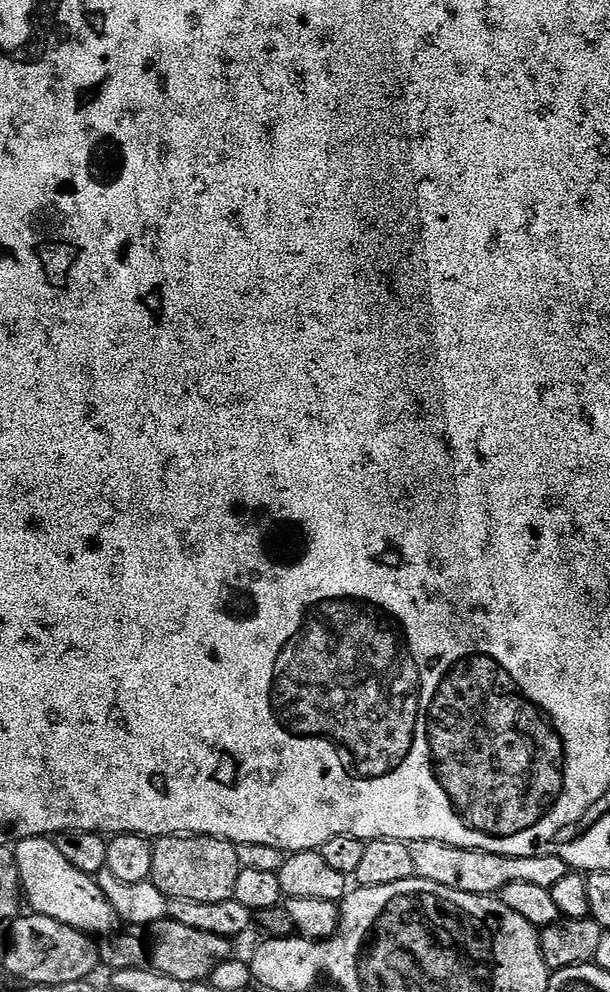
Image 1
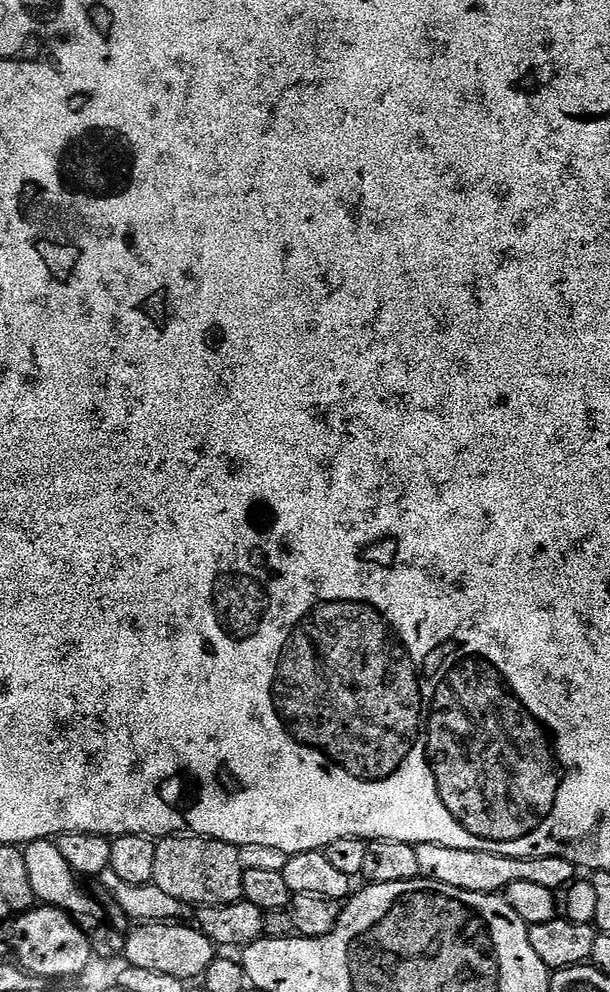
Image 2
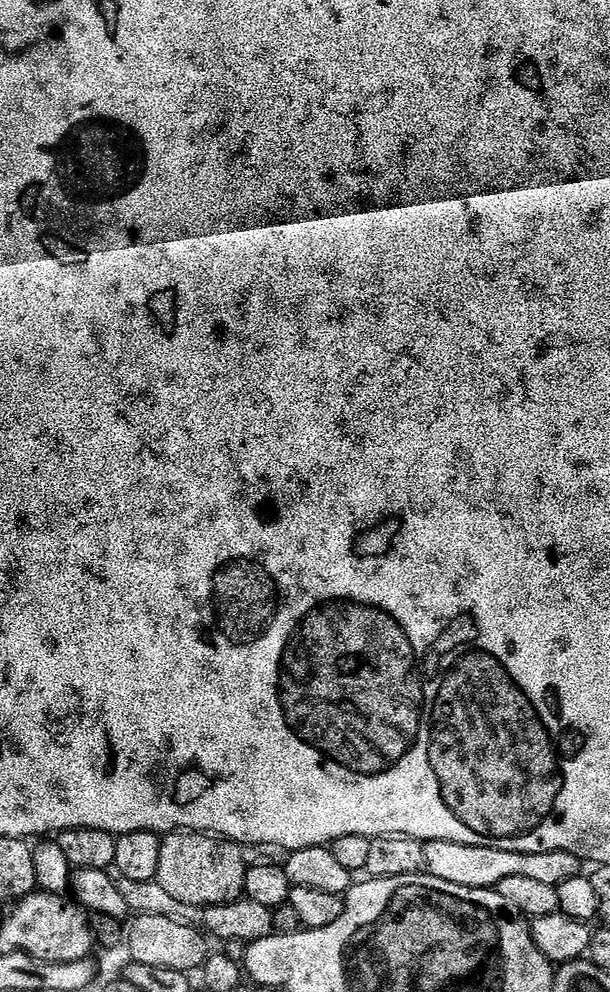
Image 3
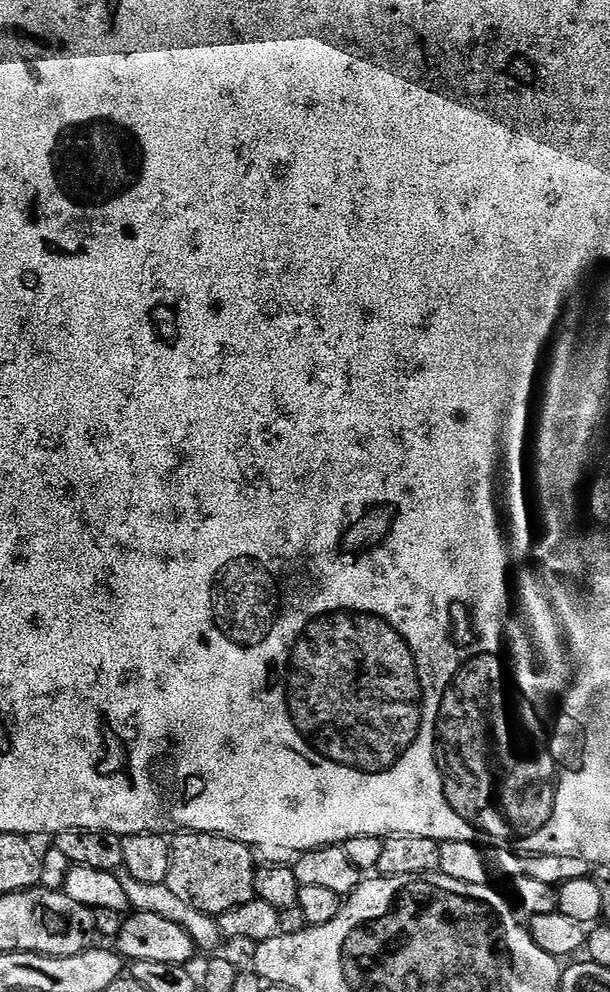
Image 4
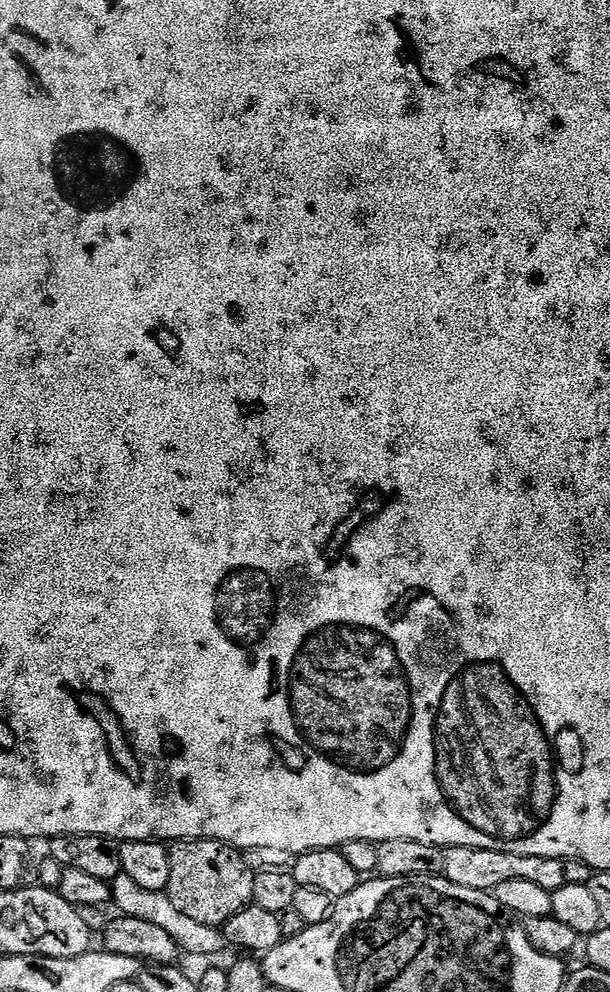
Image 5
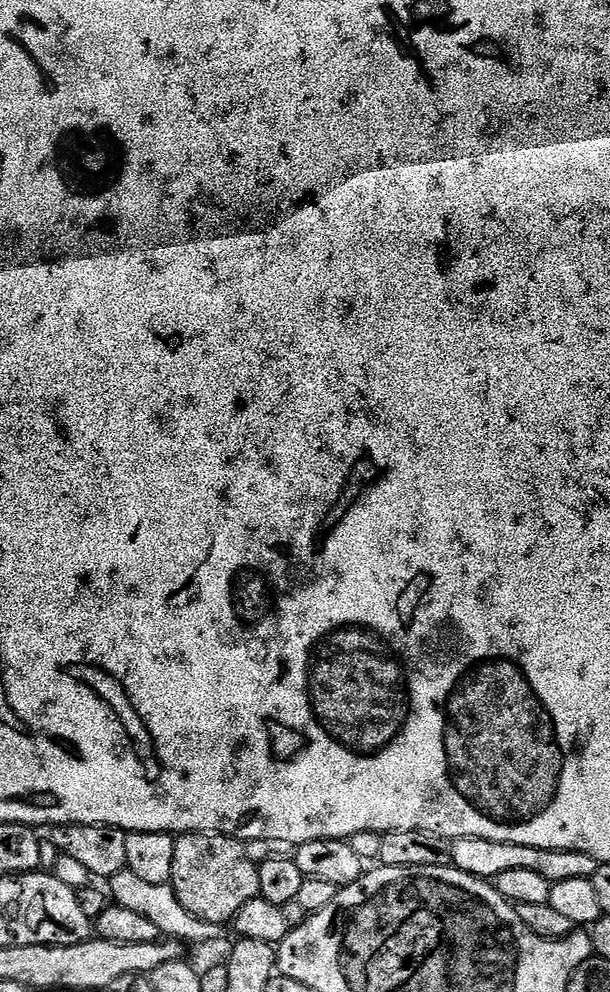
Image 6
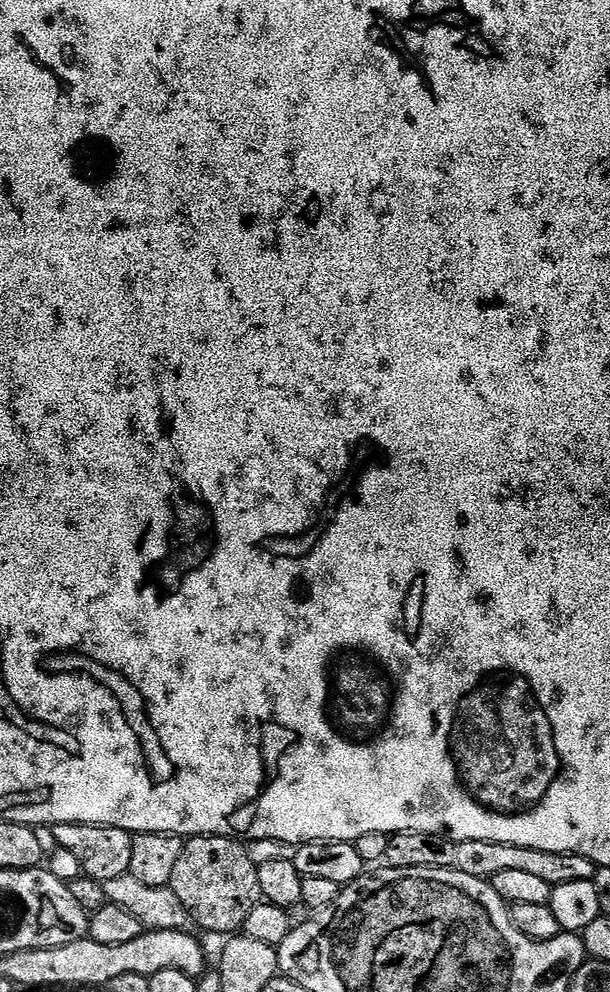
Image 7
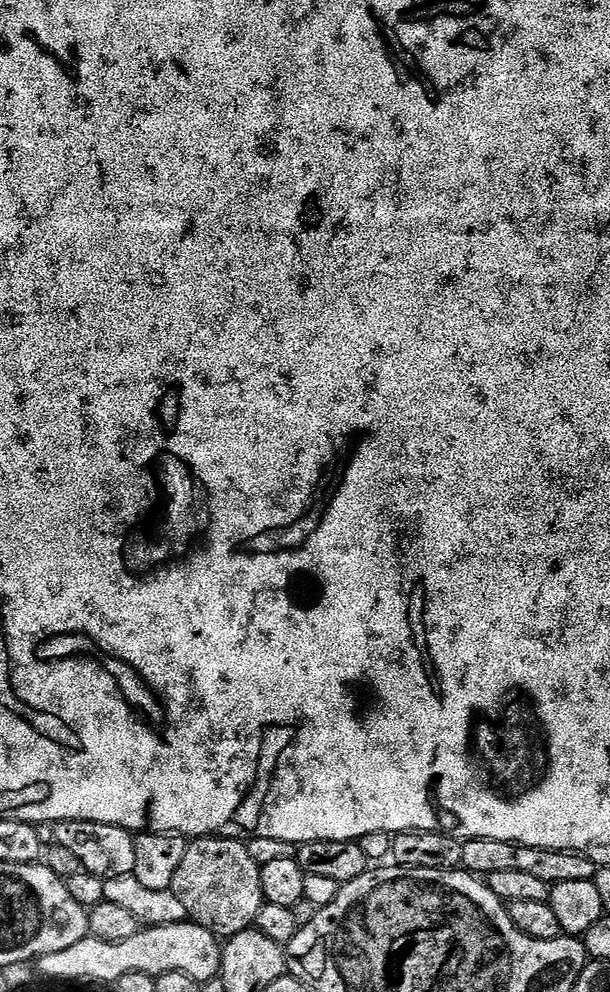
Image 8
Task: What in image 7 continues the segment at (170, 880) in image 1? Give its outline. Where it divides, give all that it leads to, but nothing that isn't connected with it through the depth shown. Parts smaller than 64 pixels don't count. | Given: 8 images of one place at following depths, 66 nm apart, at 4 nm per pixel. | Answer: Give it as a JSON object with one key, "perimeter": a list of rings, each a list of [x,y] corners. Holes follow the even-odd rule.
{"perimeter":[[[194,836],[185,839],[182,854],[174,865],[170,887],[188,911],[191,923],[208,932],[239,933],[250,912],[262,900],[258,886],[258,865],[250,860],[247,847],[230,836]]]}

